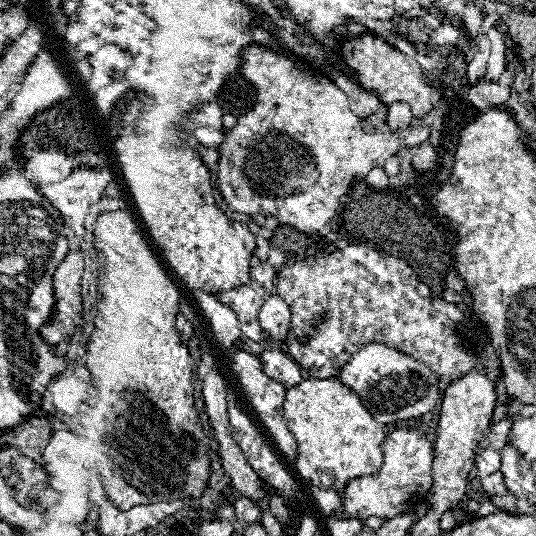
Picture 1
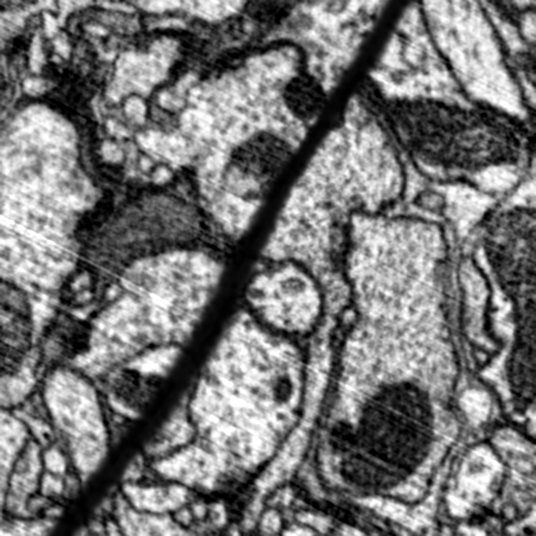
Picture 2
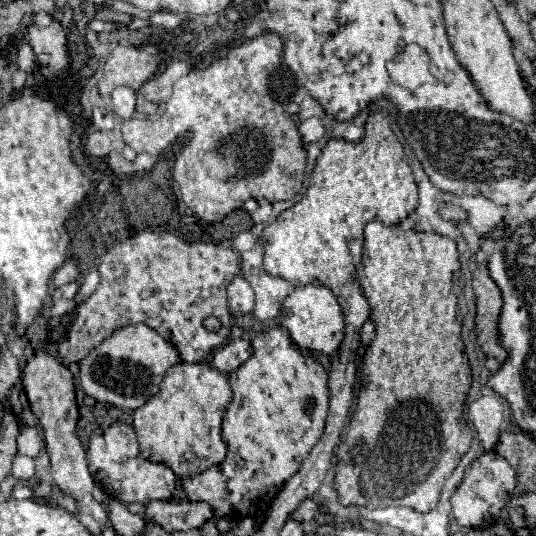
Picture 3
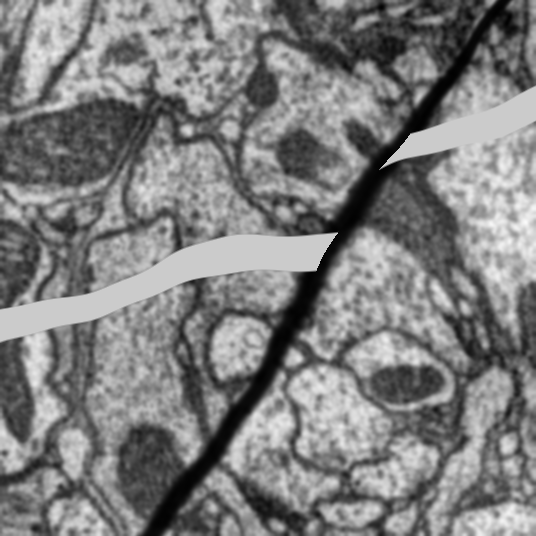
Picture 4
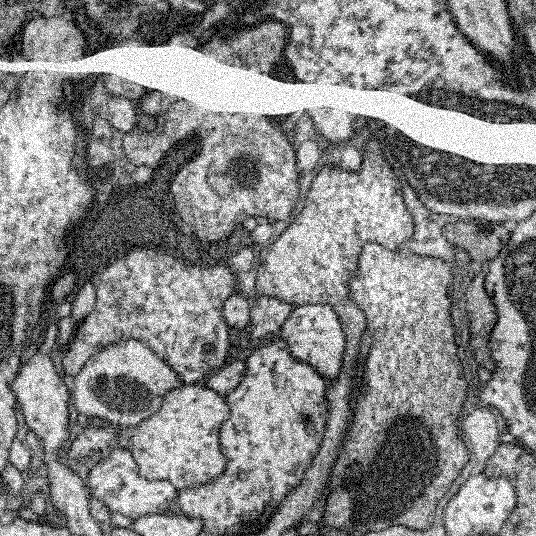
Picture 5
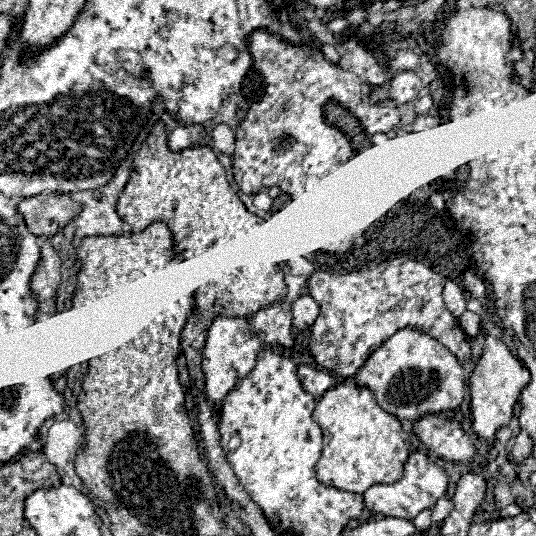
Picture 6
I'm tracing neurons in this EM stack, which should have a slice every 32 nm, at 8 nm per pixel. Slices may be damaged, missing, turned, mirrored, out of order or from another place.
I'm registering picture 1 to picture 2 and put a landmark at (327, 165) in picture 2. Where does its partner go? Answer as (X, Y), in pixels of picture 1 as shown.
(174, 190)

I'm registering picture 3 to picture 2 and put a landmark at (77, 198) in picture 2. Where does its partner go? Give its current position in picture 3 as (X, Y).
(65, 190)

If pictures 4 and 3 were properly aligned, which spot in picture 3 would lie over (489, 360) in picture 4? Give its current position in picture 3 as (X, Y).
(48, 343)

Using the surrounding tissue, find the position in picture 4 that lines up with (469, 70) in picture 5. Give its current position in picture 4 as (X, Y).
(71, 82)

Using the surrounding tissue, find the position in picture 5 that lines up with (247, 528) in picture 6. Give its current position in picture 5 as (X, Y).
(296, 521)

